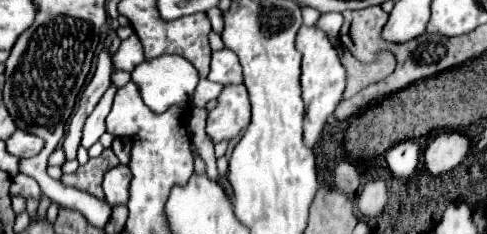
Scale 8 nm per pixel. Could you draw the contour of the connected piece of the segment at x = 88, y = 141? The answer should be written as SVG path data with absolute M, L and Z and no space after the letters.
M111 84L111 88L103 94L103 98L99 100L99 104L95 106L95 110L91 112L91 116L87 118L87 122L83 126L83 140L81 140L83 148L91 148L101 138L101 134L105 132L105 118L107 118L109 110L111 110L115 90L117 88Z

